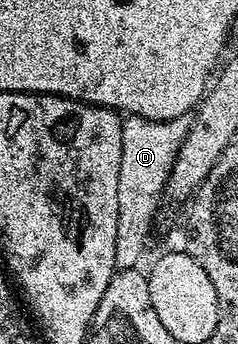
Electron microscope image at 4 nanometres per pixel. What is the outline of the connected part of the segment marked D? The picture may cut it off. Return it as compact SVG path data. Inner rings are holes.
M126 115L121 134L121 171L117 182L117 237L114 262L118 271L136 269L143 256L159 200L166 191L168 176L188 135L190 119L183 115L169 121L150 121Z

